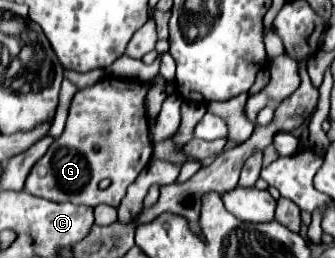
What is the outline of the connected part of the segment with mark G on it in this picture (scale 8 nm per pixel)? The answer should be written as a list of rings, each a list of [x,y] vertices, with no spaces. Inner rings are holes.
[[[117,76],[103,78],[95,86],[79,90],[69,106],[69,116],[63,134],[49,146],[47,154],[31,168],[25,190],[33,196],[51,200],[85,204],[119,206],[127,186],[151,162],[153,142],[149,140],[145,96],[149,82],[123,80]],[[109,178],[111,184],[101,190],[99,182]]]

